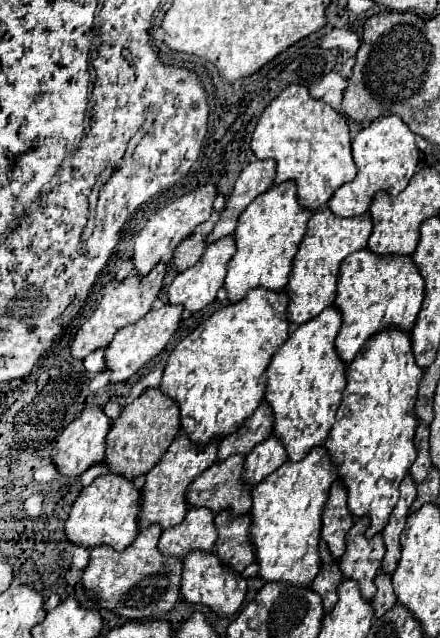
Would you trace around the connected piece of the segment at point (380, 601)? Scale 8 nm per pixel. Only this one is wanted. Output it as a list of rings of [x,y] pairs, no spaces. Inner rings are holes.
[[[379,572],[375,580],[377,580],[377,584],[375,584],[377,592],[373,596],[373,608],[375,608],[375,616],[383,616],[387,608],[393,608],[393,604],[397,602],[397,596],[391,586],[391,574]]]

